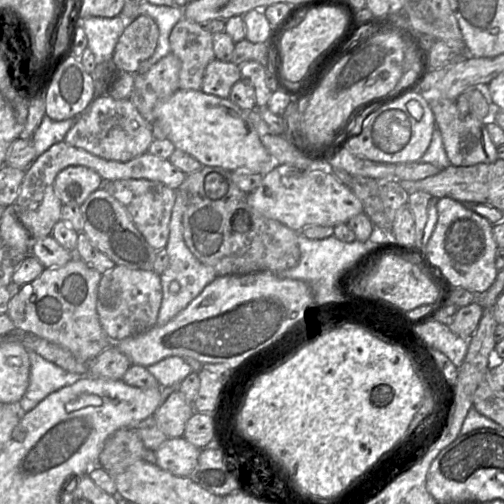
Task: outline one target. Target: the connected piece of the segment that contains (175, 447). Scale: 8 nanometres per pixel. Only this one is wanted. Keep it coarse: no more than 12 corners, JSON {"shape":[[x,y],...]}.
{"shape":[[184,437],[155,450],[155,464],[188,477],[200,451]]}

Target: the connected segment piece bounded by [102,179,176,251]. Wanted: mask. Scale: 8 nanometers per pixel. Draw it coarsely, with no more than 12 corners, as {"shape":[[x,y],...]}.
{"shape":[[147,179],[105,181],[152,248],[165,248],[176,190]]}

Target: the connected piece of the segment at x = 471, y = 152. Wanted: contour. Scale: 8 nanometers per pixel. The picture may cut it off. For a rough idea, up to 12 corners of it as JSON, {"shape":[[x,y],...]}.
{"shape":[[437,89],[421,91],[451,165],[498,160],[486,127]]}

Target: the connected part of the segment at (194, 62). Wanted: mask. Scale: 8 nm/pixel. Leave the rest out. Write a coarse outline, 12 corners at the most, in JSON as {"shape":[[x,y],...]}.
{"shape":[[181,19],[169,37],[179,89],[202,91],[213,34]]}

